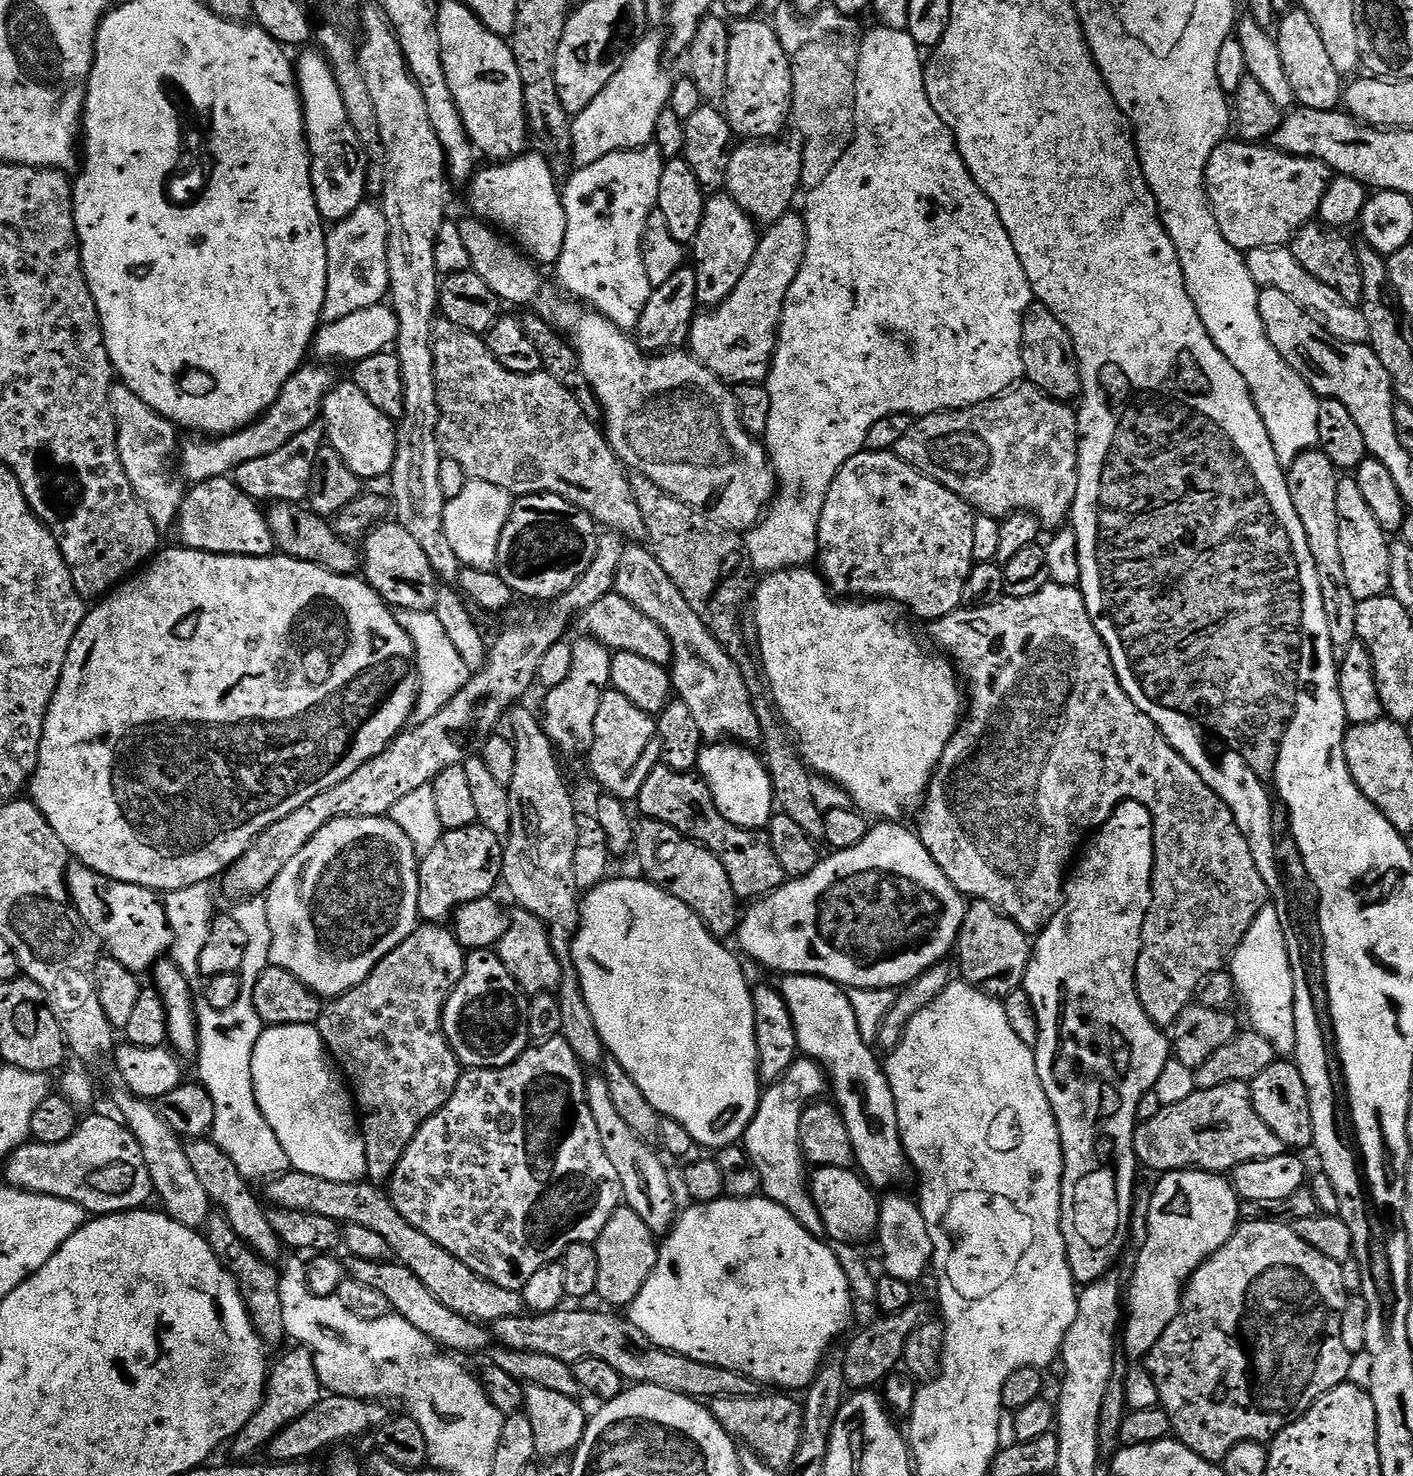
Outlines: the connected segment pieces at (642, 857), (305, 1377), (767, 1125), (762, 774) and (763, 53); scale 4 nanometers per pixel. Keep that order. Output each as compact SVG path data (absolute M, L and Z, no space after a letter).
M644 818L634 832L634 856L635 852L636 860L644 871L641 872L643 879L666 890L666 894L686 902L686 906L698 914L713 936L725 938L737 931L742 912L736 909L738 901L734 886L730 886L730 874L726 874L726 866L722 866L722 862L718 862L708 848L689 840L669 824Z
M296 1346L293 1349L293 1352L286 1353L277 1364L275 1361L271 1365L268 1383L264 1390L264 1401L260 1403L260 1409L253 1414L250 1422L246 1422L242 1431L230 1441L230 1449L232 1448L233 1454L236 1455L233 1457L252 1458L248 1456L254 1455L259 1448L267 1449L284 1427L302 1418L302 1414L309 1412L321 1400L322 1389L312 1351L303 1346Z
M798 1058L781 1080L761 1095L754 1118L742 1137L743 1150L760 1181L760 1192L775 1204L782 1205L811 1236L819 1237L825 1235L824 1226L806 1183L806 1161L799 1144L799 1124L806 1105L813 1098L823 1097L820 1095L824 1088L826 1092L823 1068L814 1060Z
M712 742L701 747L699 775L708 784L716 808L734 826L739 828L767 829L769 820L774 815L774 797L772 780L764 761L756 756L751 747L741 746L735 742Z
M736 18L731 21L730 63L726 69L727 94L724 95L723 111L728 117L733 137L744 142L768 142L784 127L789 127L792 114L792 61L784 52L773 25L761 18Z

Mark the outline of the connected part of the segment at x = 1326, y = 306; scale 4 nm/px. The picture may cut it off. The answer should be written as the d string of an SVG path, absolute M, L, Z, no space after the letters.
M1291 247L1255 248L1247 252L1246 259L1250 278L1254 278L1257 288L1282 290L1282 294L1294 298L1294 302L1298 302L1298 306L1309 316L1313 316L1335 340L1341 340L1347 344L1368 344L1370 326L1366 326L1366 314L1363 307L1345 304L1340 299L1338 290L1330 290L1326 282L1318 282L1314 274L1306 274L1298 258L1294 258Z

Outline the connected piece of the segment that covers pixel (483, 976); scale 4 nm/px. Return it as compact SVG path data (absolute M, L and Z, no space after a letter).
M472 950L465 955L462 978L458 982L458 986L454 986L454 990L448 995L448 1001L444 1007L444 1033L448 1039L449 1046L454 1050L457 1060L468 1070L474 1068L505 1068L507 1064L513 1064L530 1047L530 1041L528 1039L528 1000L526 999L525 993L521 992L518 985L514 982L510 970L506 970L506 966L502 966L502 962L495 951Z

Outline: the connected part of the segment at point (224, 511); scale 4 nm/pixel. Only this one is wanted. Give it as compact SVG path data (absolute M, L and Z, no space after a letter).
M226 476L204 480L201 484L187 489L178 513L179 528L179 543L185 548L193 548L199 552L213 552L219 556L271 556L277 551L274 538L268 529L265 509L257 501L251 500L236 485L235 479Z

